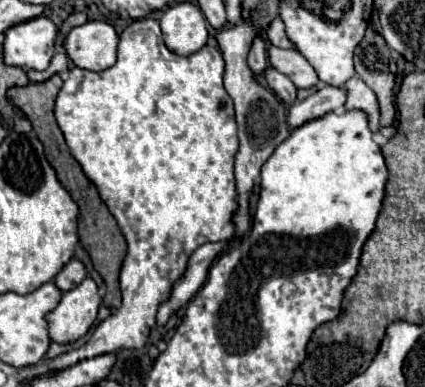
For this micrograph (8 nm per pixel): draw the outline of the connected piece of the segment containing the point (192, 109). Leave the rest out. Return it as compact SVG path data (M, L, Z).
M140 19L128 25L120 35L118 61L110 69L90 73L70 69L58 99L56 121L64 133L72 157L80 163L84 175L96 185L102 201L116 217L126 243L128 255L120 273L122 307L104 319L90 341L74 351L48 359L50 371L62 371L82 359L118 349L144 347L156 321L156 309L170 295L170 285L178 281L190 253L208 241L226 241L234 235L230 213L234 213L234 153L238 151L234 105L222 83L224 59L214 47L204 47L190 57L178 57L162 41L156 19Z

